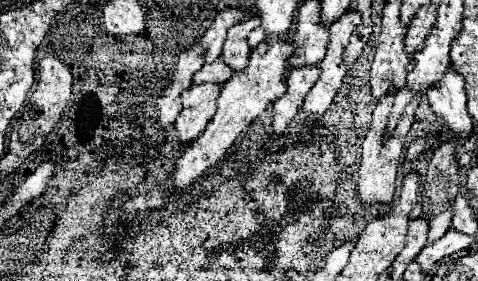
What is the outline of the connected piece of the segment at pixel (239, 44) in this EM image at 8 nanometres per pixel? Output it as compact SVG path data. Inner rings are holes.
M251 17L247 21L241 21L237 25L233 25L227 33L227 41L223 47L223 55L221 59L233 69L233 71L241 71L249 65L249 55L251 55L251 47L247 43L249 33L257 27L257 23L261 23L259 17Z

